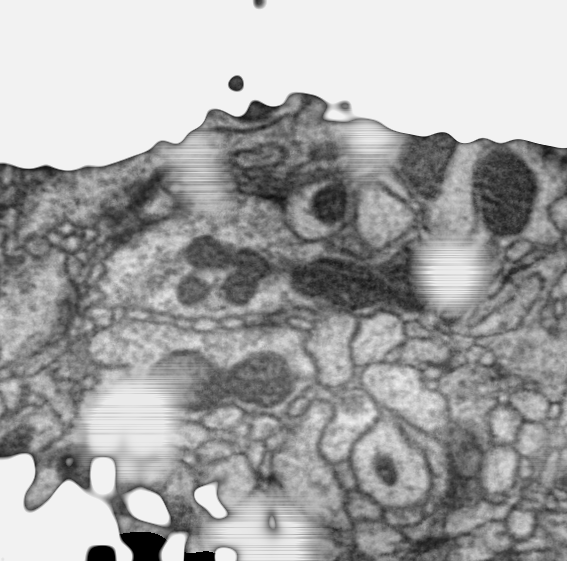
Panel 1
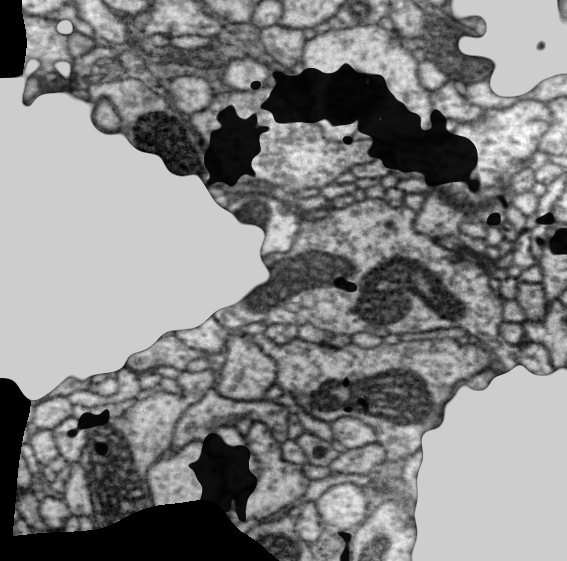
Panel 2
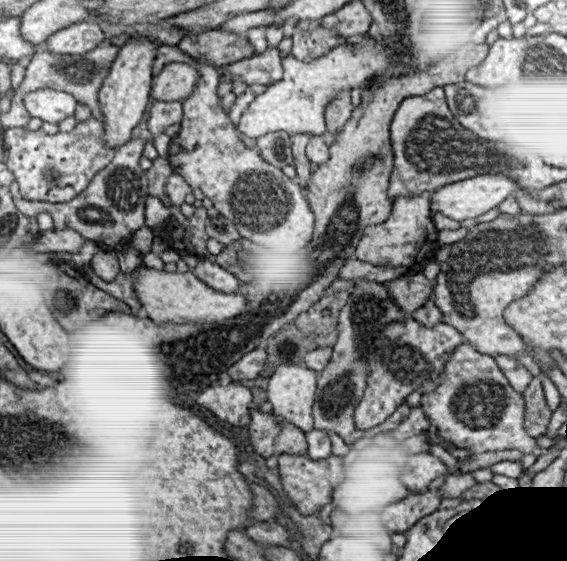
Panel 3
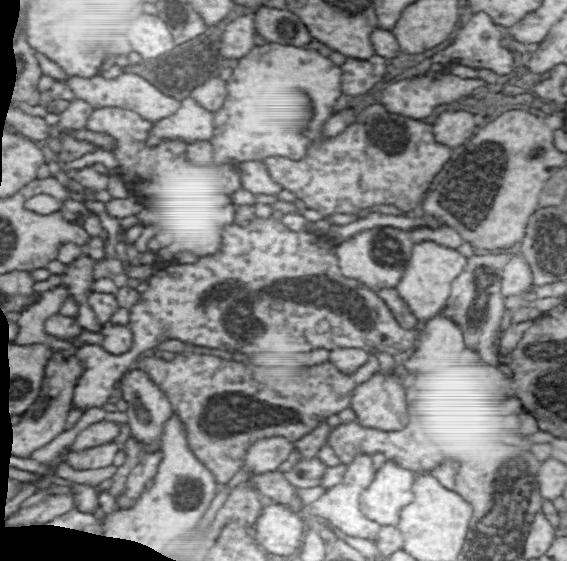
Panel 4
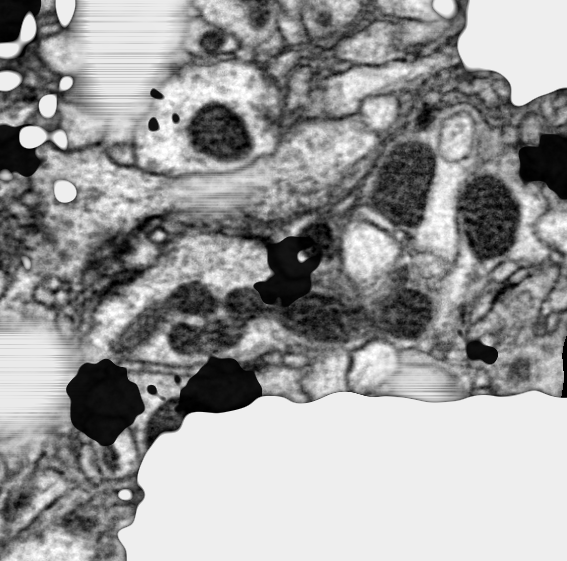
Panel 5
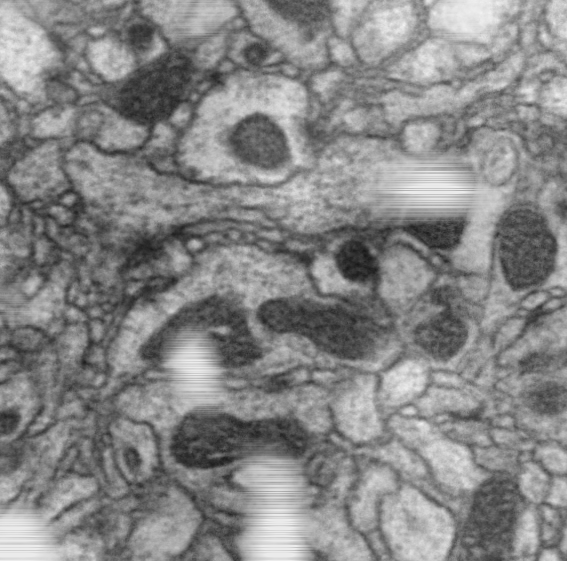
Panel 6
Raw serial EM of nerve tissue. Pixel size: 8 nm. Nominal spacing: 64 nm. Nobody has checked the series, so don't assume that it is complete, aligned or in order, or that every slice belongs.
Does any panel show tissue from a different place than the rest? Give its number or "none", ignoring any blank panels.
3

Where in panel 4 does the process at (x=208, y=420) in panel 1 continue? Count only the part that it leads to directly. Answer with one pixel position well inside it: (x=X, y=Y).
(x=266, y=455)

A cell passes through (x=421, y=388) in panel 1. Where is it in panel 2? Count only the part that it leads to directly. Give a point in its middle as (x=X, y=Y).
(x=118, y=451)

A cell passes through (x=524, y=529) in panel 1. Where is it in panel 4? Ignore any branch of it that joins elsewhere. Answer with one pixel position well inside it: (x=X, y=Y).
(x=565, y=551)

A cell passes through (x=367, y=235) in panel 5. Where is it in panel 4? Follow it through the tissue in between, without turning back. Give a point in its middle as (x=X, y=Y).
(x=426, y=287)

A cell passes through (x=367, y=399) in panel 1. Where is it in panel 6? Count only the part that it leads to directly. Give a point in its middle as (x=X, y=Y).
(x=377, y=481)

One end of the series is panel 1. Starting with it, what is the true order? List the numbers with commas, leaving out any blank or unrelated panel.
1, 5, 6, 2, 4

